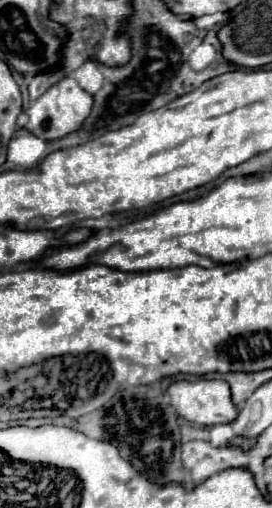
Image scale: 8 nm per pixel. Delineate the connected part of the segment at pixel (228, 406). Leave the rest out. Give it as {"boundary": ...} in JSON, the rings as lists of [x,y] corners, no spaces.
{"boundary":[[[200,379],[194,383],[178,381],[168,387],[168,395],[178,415],[196,425],[224,425],[234,423],[238,417],[230,385],[222,379]]]}

